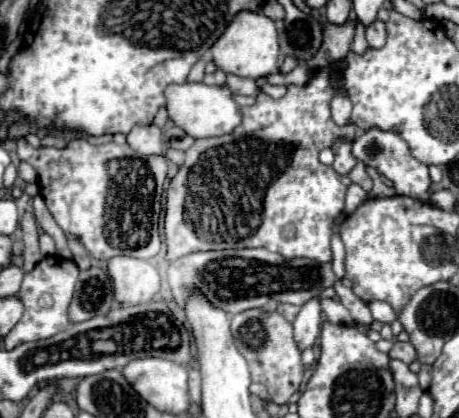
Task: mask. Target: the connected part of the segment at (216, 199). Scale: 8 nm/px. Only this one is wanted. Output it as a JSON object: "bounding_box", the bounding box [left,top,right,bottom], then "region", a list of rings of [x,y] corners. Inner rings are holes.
{"bounding_box":[165,71,357,263],"region":[[[317,71],[307,85],[289,85],[287,95],[281,99],[259,93],[255,105],[243,107],[243,123],[233,133],[213,139],[197,139],[193,143],[185,153],[183,167],[179,167],[167,189],[165,239],[169,261],[197,251],[241,247],[265,247],[285,259],[309,257],[319,263],[331,261],[331,223],[343,211],[347,187],[339,181],[333,167],[319,161],[319,153],[325,147],[331,147],[337,137],[353,141],[357,133],[353,123],[347,127],[333,123],[329,113],[333,93],[335,89],[331,87],[329,71]]]}

